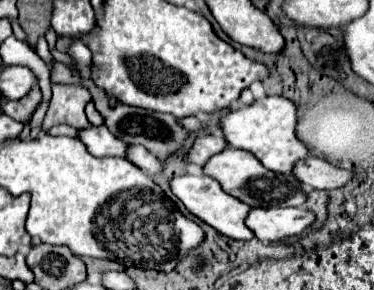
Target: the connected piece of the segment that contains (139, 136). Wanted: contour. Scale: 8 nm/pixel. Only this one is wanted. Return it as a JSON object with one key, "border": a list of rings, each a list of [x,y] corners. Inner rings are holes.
{"border":[[[55,62],[53,70],[51,70],[51,80],[53,82],[63,82],[63,84],[65,82],[67,84],[83,84],[91,92],[91,98],[93,98],[97,110],[103,114],[105,126],[117,138],[125,140],[127,144],[141,144],[141,146],[145,146],[149,152],[153,152],[161,160],[167,160],[175,152],[179,152],[183,148],[187,136],[189,136],[189,132],[183,128],[183,124],[175,116],[169,116],[169,114],[163,114],[163,112],[149,112],[145,108],[129,108],[127,104],[117,104],[117,108],[109,108],[109,100],[105,100],[105,92],[101,92],[101,88],[95,88],[91,78],[81,78],[75,72],[71,72],[67,66],[59,64],[59,62]]]}

